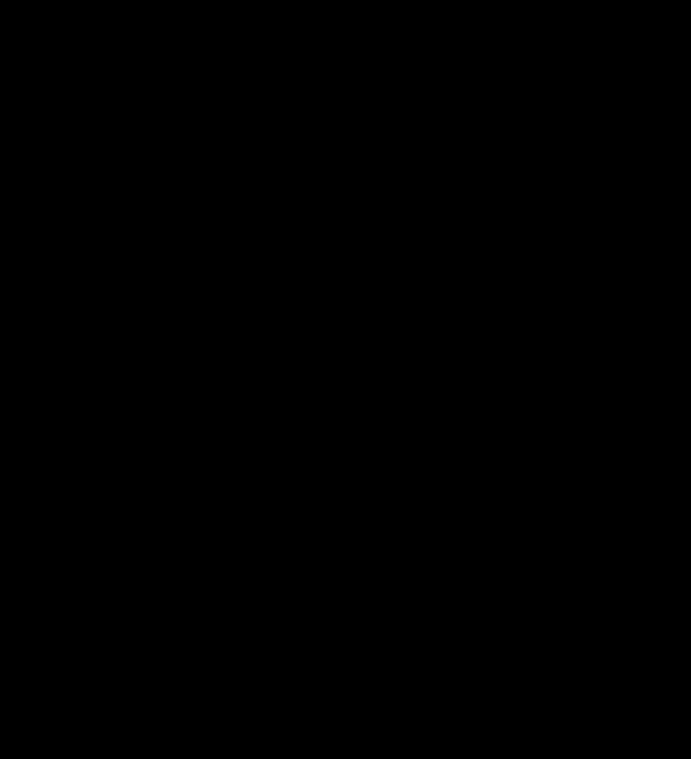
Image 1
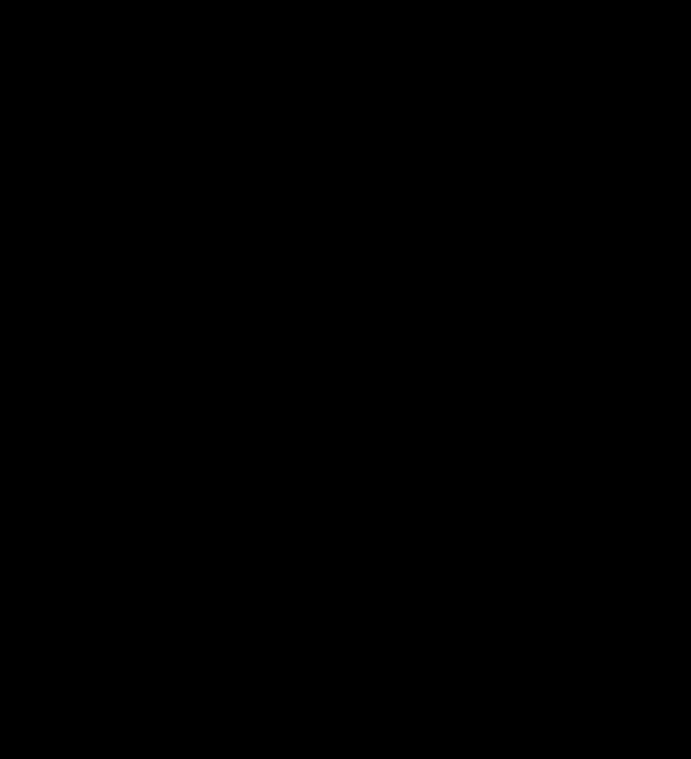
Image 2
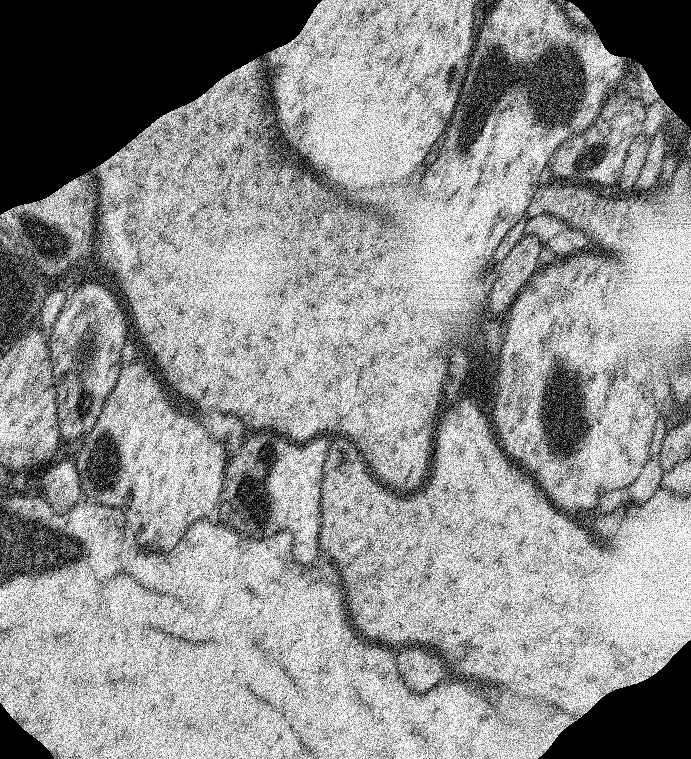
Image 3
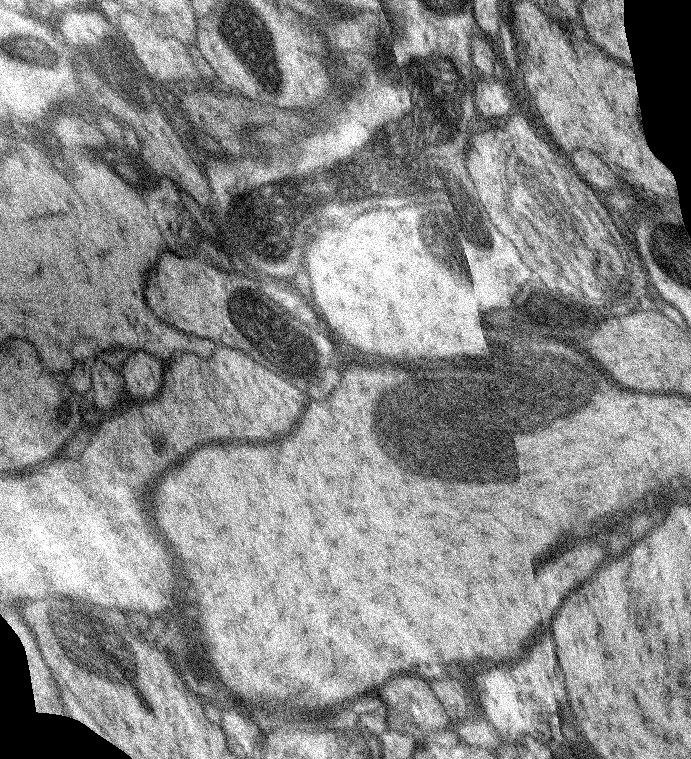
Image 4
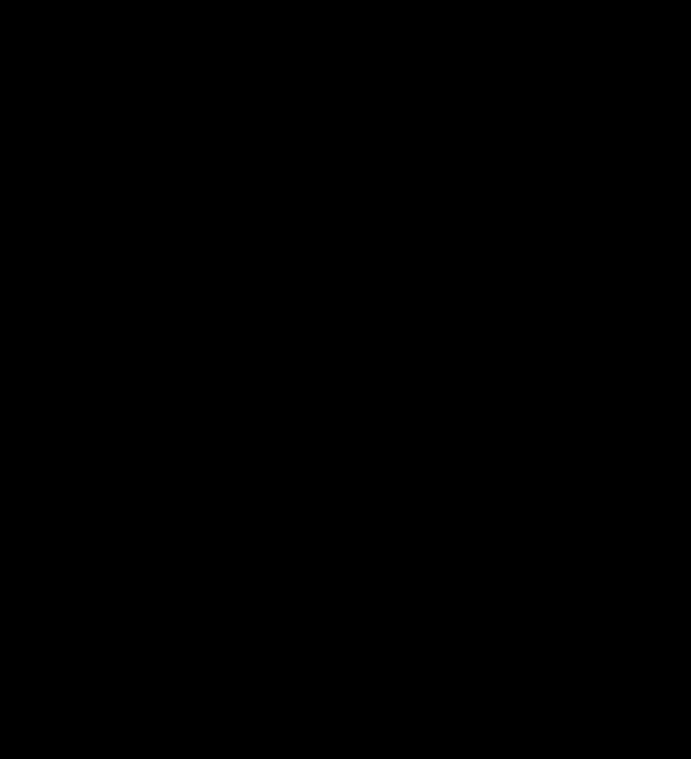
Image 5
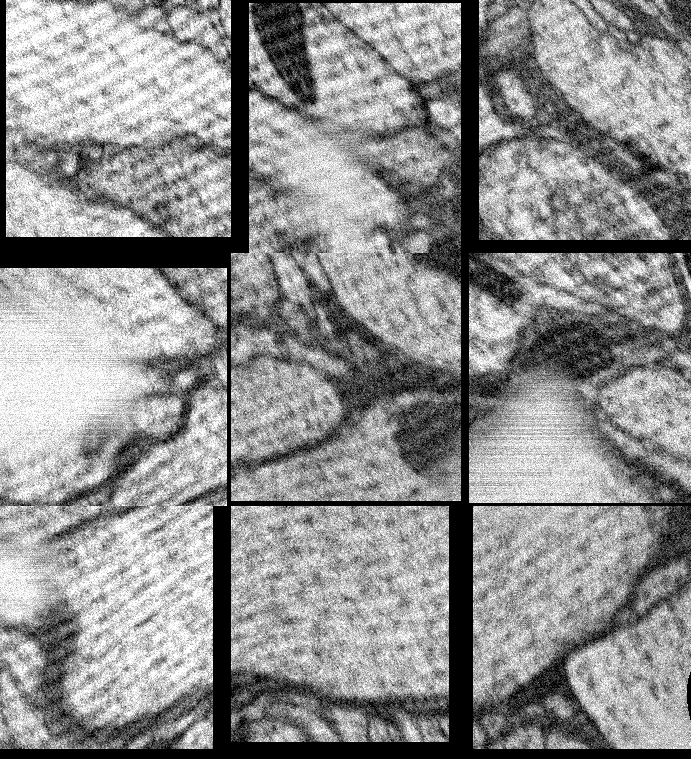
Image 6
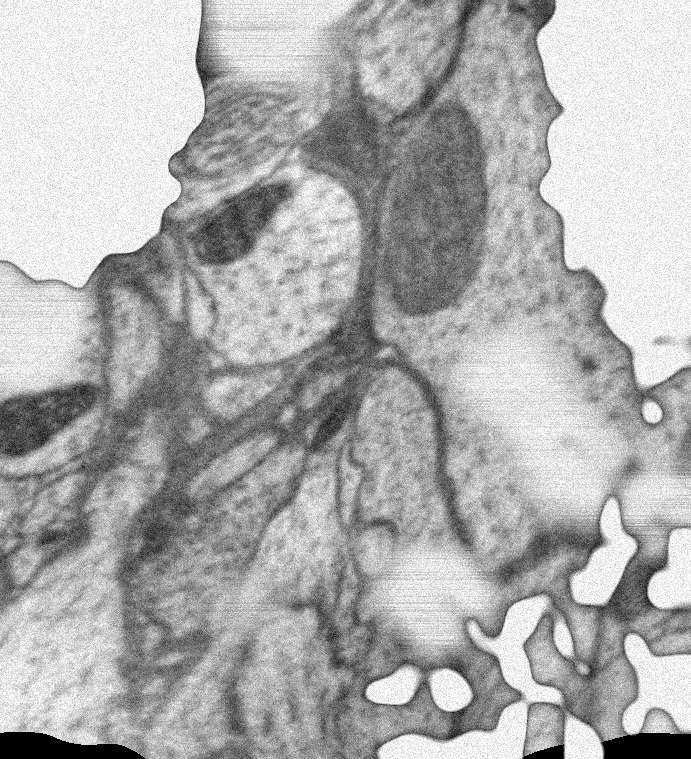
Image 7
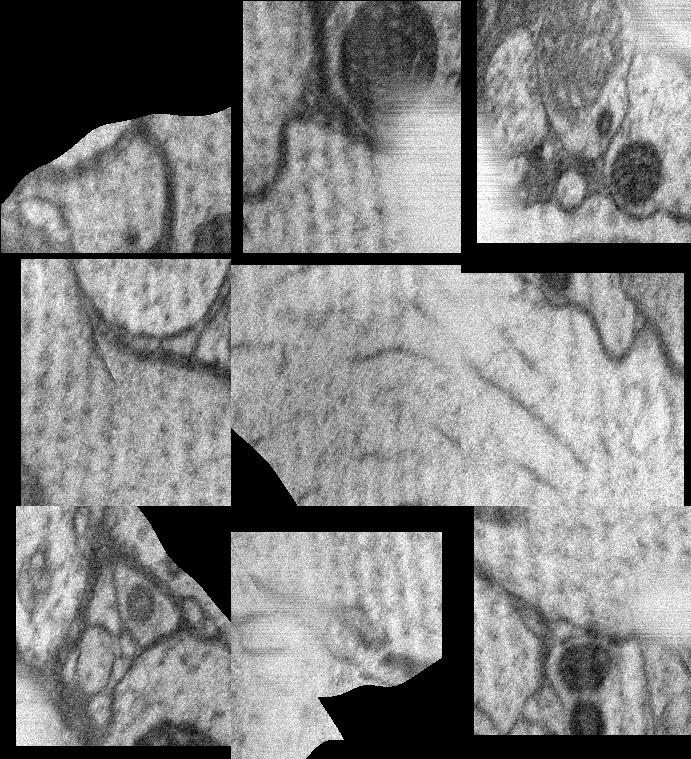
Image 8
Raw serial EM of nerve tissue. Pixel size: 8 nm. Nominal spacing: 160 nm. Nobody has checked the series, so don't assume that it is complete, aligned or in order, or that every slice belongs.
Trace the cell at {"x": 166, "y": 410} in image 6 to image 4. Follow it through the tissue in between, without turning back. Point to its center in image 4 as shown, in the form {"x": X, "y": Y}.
{"x": 144, "y": 376}

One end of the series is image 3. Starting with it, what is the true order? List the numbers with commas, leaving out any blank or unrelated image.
3, 8, 4, 7, 6

